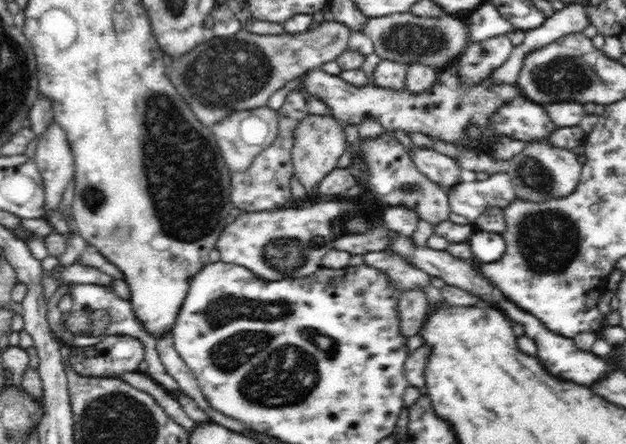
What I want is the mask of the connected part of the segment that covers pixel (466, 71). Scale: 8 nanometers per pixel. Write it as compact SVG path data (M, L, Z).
M506 35L470 42L459 58L460 83L474 86L486 81L493 70L510 58L512 48L513 44Z

